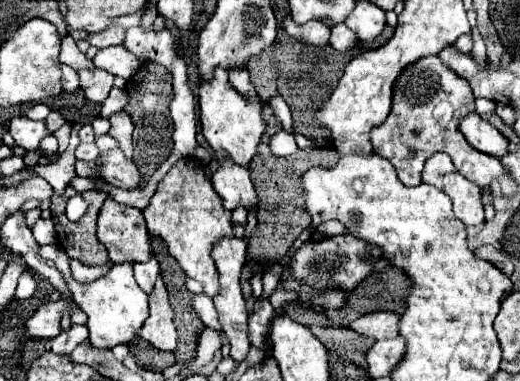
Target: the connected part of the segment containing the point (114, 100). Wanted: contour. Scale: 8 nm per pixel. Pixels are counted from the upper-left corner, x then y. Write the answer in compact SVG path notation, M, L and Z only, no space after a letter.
M114 87L114 89L110 91L108 99L104 101L104 107L100 109L98 117L100 117L100 119L108 119L108 117L114 115L116 111L122 111L126 105L128 105L128 93L126 93L124 89L116 89L116 87Z

